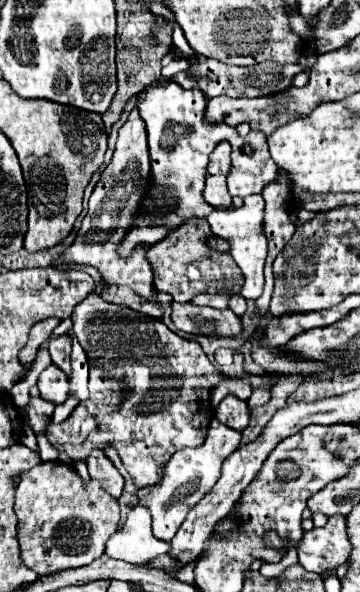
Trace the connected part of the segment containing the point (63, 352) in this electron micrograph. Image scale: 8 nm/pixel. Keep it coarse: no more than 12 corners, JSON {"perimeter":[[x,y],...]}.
{"perimeter":[[68,333],[52,337],[48,351],[52,363],[70,375],[72,341]]}

